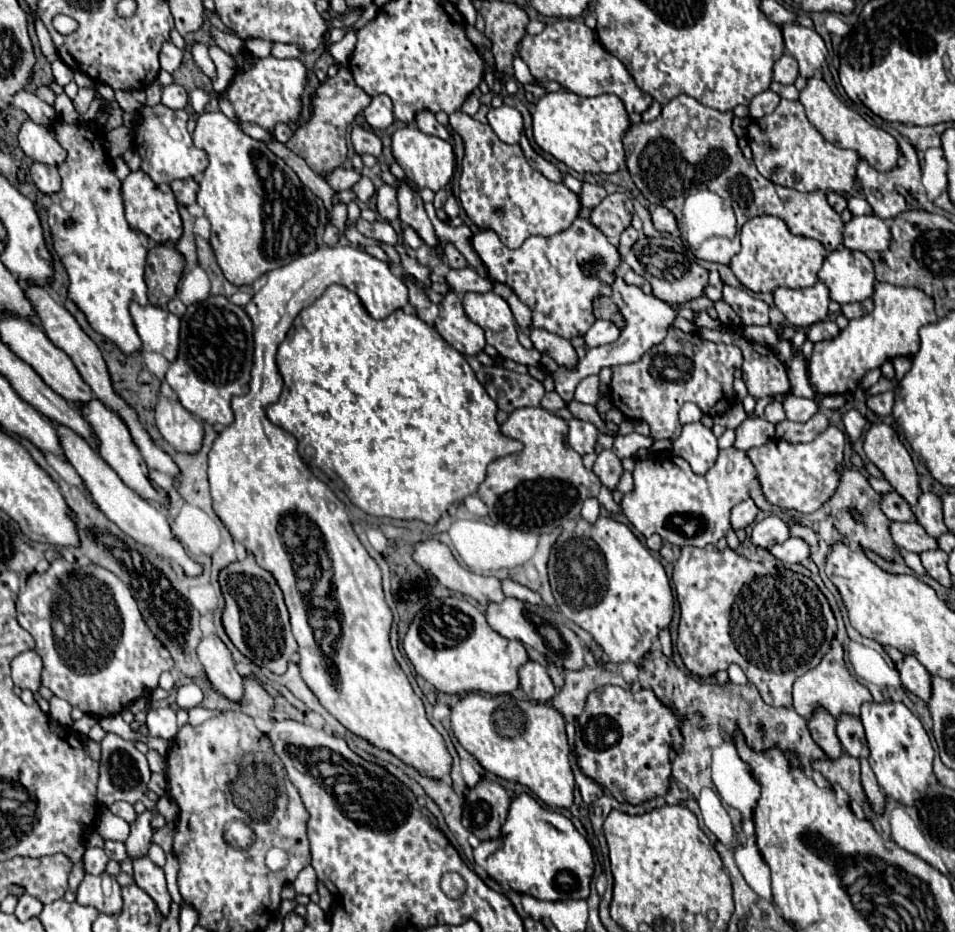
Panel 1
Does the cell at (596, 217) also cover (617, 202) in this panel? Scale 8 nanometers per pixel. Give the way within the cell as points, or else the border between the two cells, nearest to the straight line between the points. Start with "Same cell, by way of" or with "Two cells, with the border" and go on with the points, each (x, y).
Same cell, by way of (597, 214), (613, 207)

